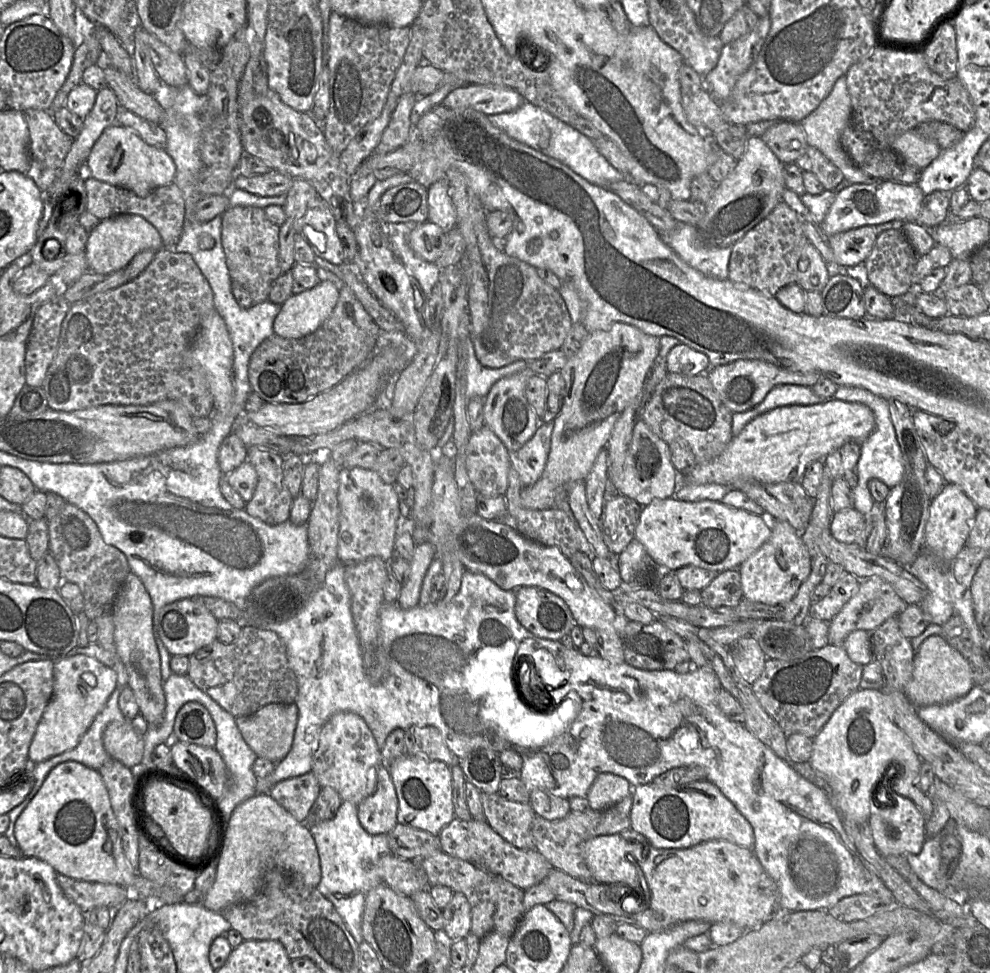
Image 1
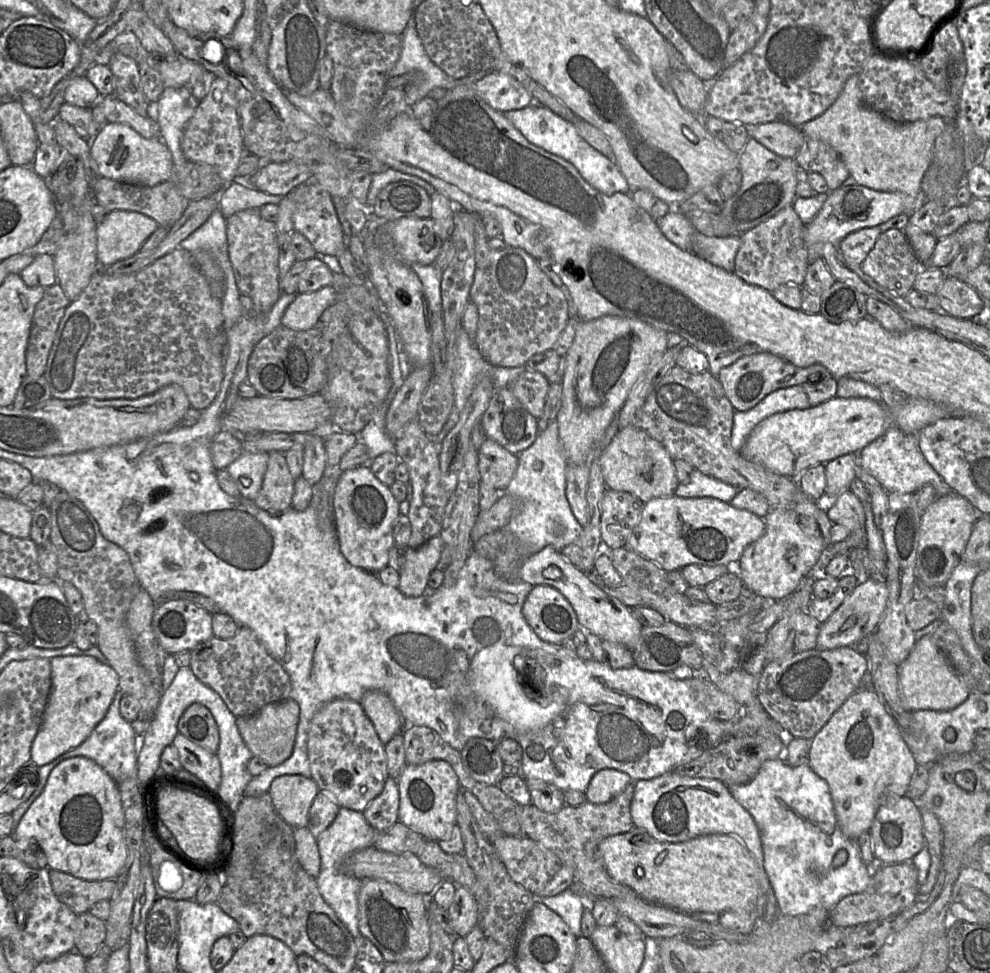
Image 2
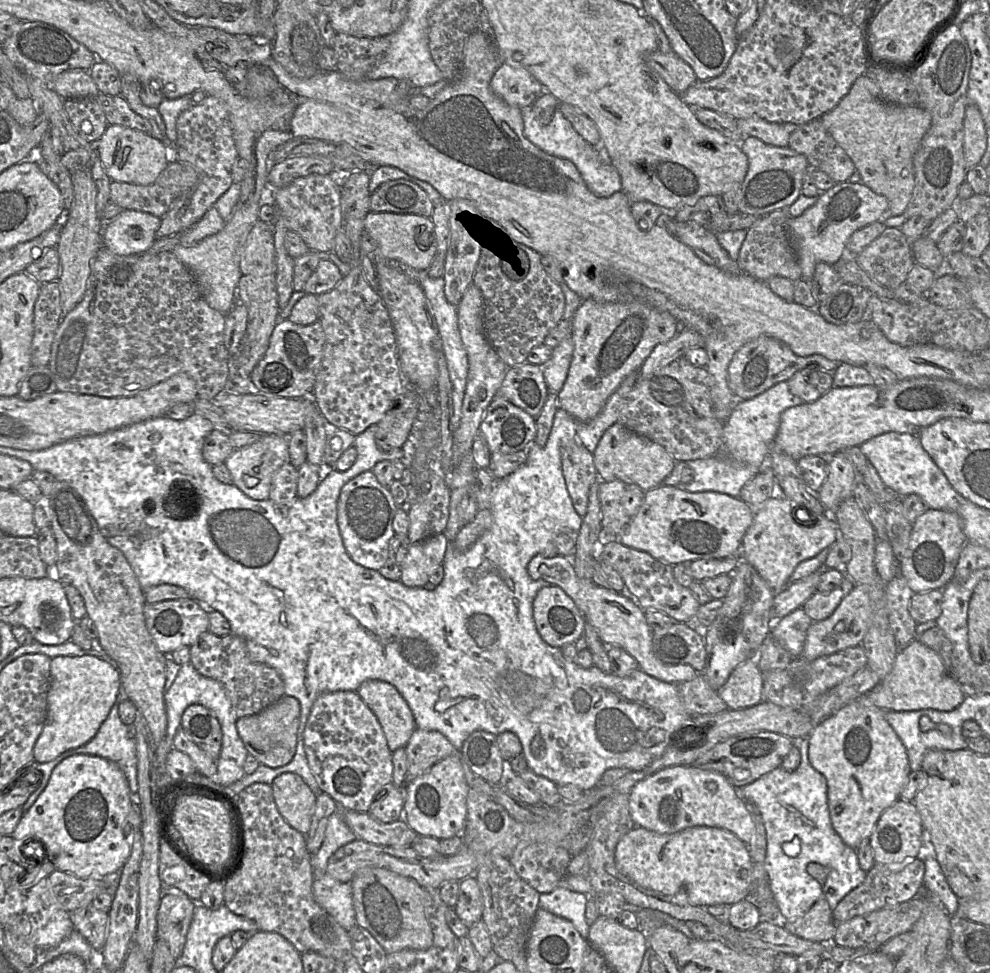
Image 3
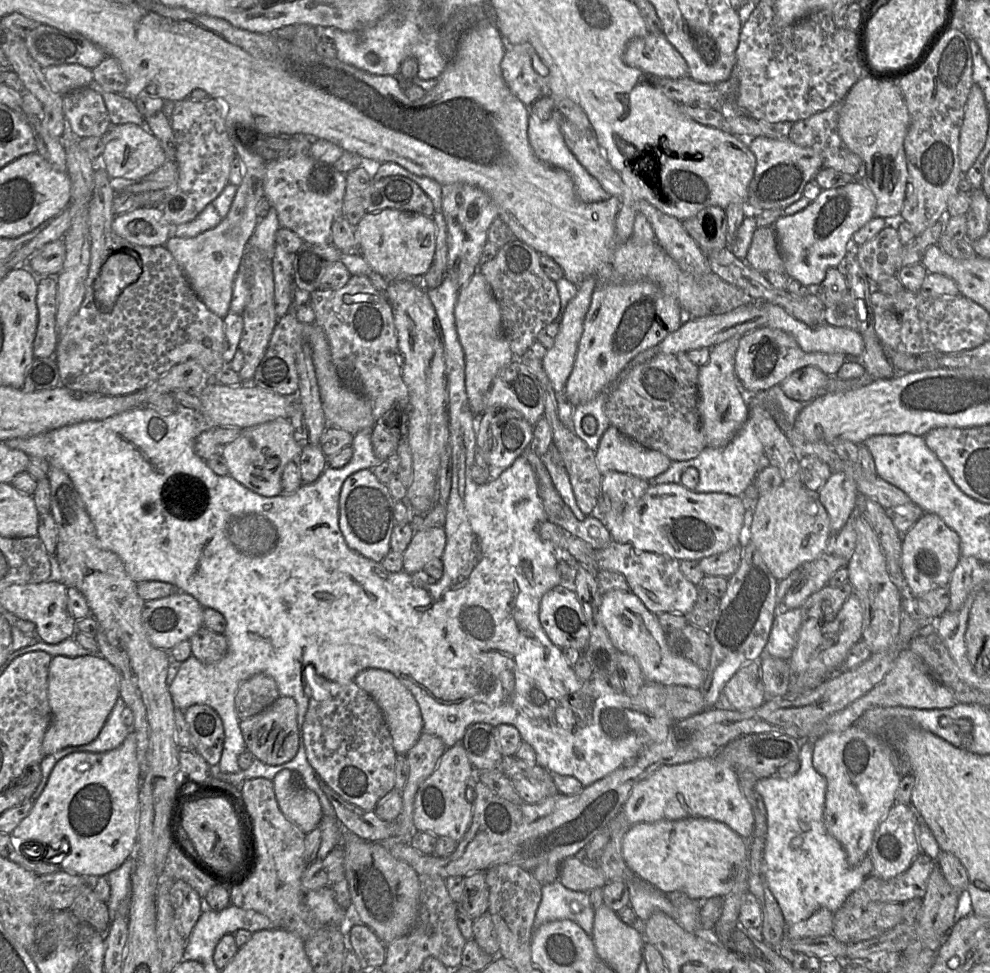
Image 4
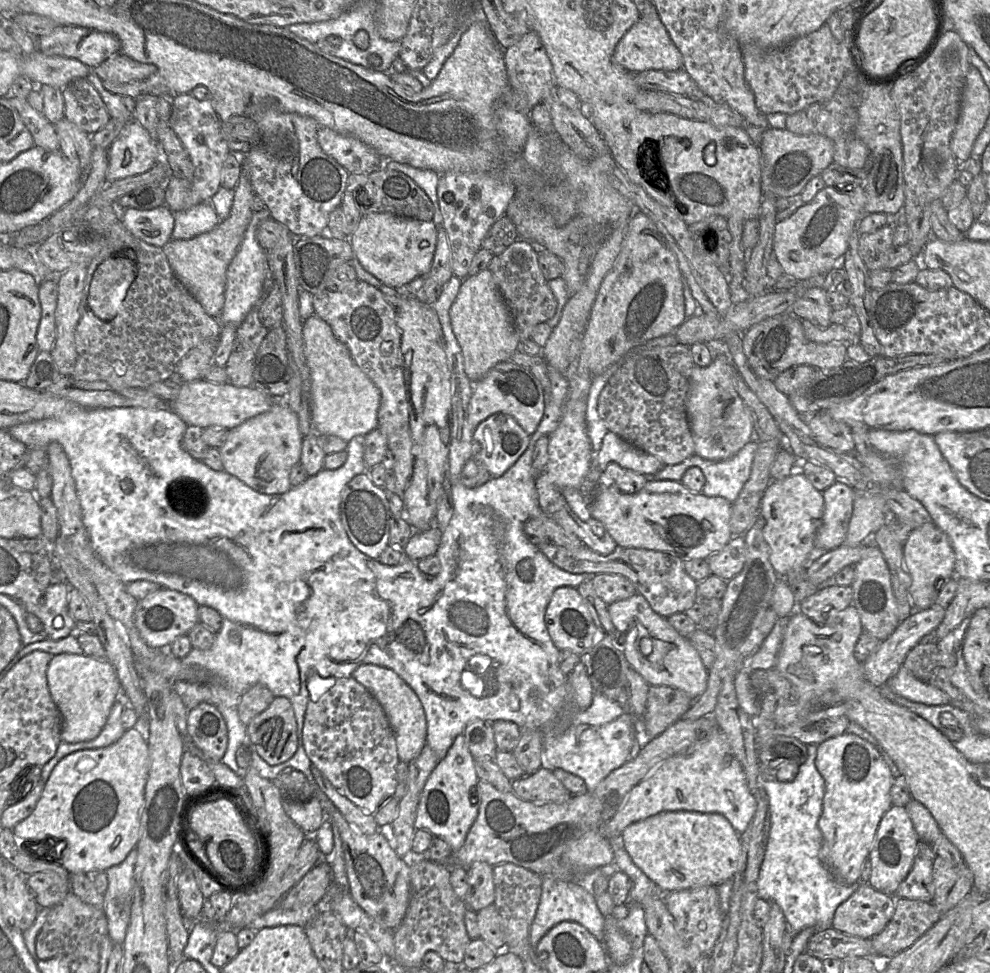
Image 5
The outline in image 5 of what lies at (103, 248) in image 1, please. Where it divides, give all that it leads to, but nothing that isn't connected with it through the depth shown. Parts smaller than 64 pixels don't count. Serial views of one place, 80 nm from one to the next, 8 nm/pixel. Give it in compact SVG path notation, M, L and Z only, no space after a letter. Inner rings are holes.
M166 205L152 210L128 208L120 212L120 219L133 236L160 248L171 239L175 225L175 214Z

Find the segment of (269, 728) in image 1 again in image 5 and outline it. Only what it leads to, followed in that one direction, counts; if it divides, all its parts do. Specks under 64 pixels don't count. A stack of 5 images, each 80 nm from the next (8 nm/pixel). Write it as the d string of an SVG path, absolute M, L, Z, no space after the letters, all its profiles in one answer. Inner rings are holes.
M274 698L269 707L246 725L247 739L269 765L288 761L298 749L297 723L290 700Z

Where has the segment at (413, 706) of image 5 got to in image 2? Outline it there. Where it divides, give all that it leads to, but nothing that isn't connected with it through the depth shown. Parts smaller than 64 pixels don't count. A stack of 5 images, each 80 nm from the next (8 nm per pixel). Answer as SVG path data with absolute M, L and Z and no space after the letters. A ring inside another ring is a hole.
M371 689L360 702L384 745L395 735L404 733L404 719L387 693Z

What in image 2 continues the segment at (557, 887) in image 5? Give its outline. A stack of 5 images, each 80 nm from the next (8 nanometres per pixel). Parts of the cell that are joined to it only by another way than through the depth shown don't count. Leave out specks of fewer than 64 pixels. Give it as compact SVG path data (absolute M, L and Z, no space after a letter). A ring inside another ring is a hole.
M568 888L558 895L540 898L540 902L557 913L576 938L582 936L581 920L585 909L578 894Z

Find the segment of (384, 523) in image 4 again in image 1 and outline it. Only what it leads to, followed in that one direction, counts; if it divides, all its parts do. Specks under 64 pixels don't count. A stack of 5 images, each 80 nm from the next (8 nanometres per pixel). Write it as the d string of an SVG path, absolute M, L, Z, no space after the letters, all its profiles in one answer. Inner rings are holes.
M342 467L339 473L338 556L343 564L377 557L390 562L395 554L395 536L401 521L400 500L393 485L385 483L372 469Z

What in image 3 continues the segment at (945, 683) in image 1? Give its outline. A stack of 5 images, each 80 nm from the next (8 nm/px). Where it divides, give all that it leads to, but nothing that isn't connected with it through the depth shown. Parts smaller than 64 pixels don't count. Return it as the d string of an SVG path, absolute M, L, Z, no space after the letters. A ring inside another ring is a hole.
M913 640L898 651L890 673L871 691L854 701L862 706L876 706L882 710L896 712L935 709L951 711L966 698L959 684L948 673L942 658L919 640Z

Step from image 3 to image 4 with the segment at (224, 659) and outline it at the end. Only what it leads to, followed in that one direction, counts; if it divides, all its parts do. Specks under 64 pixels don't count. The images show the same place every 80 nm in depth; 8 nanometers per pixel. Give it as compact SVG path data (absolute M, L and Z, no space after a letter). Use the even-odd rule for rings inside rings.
M201 627L190 638L192 655L205 664L213 664L225 657L229 648L227 635ZM258 673L243 681L236 693L235 706L239 719L259 714L280 696L273 677Z

